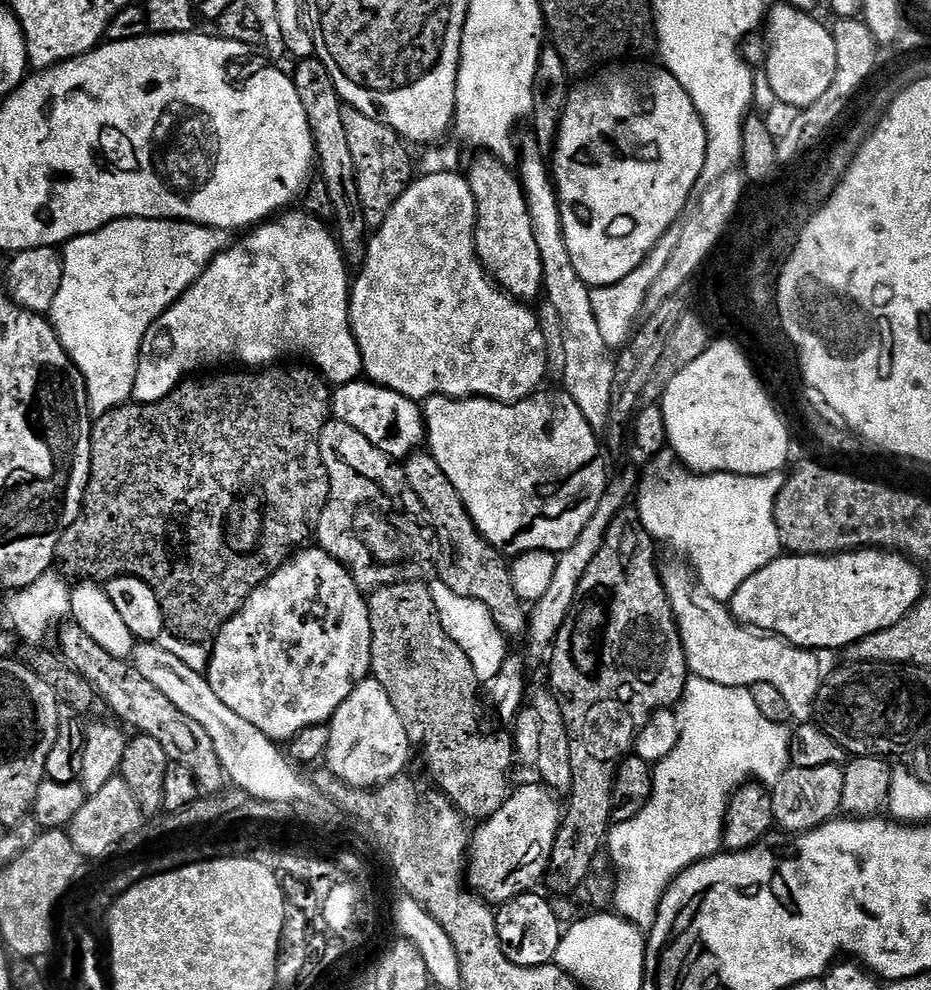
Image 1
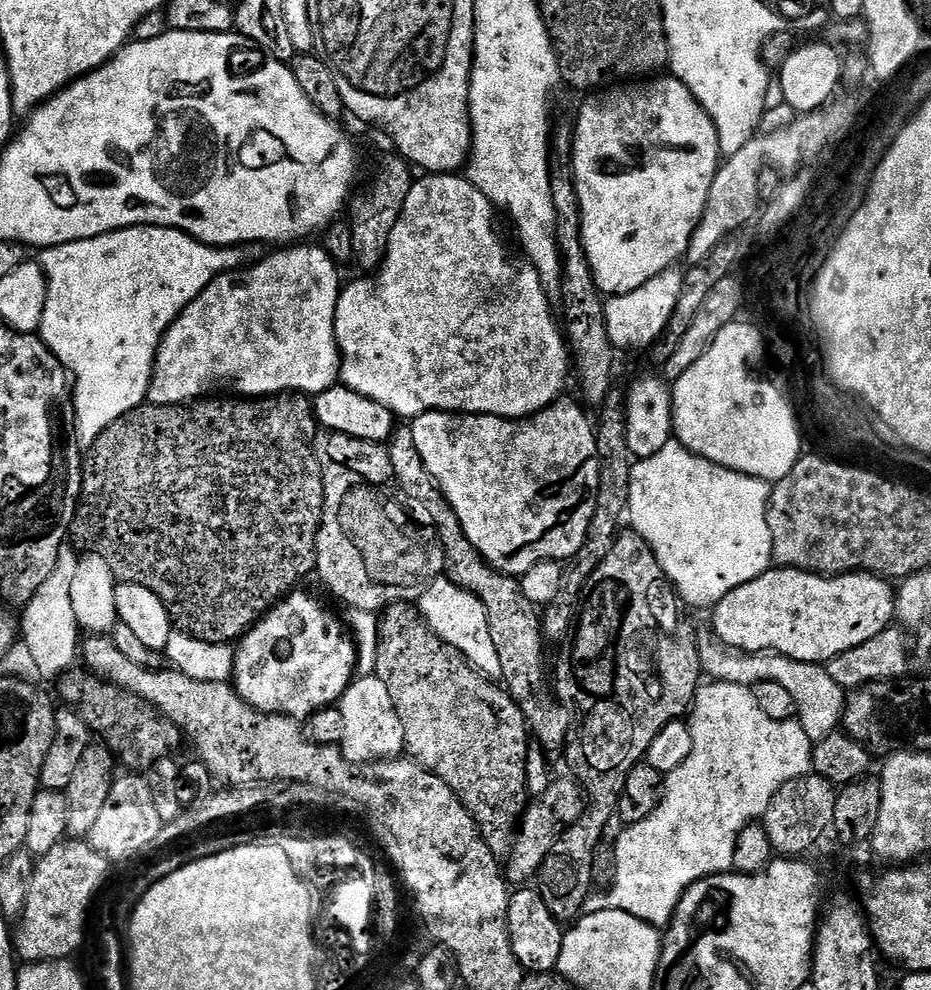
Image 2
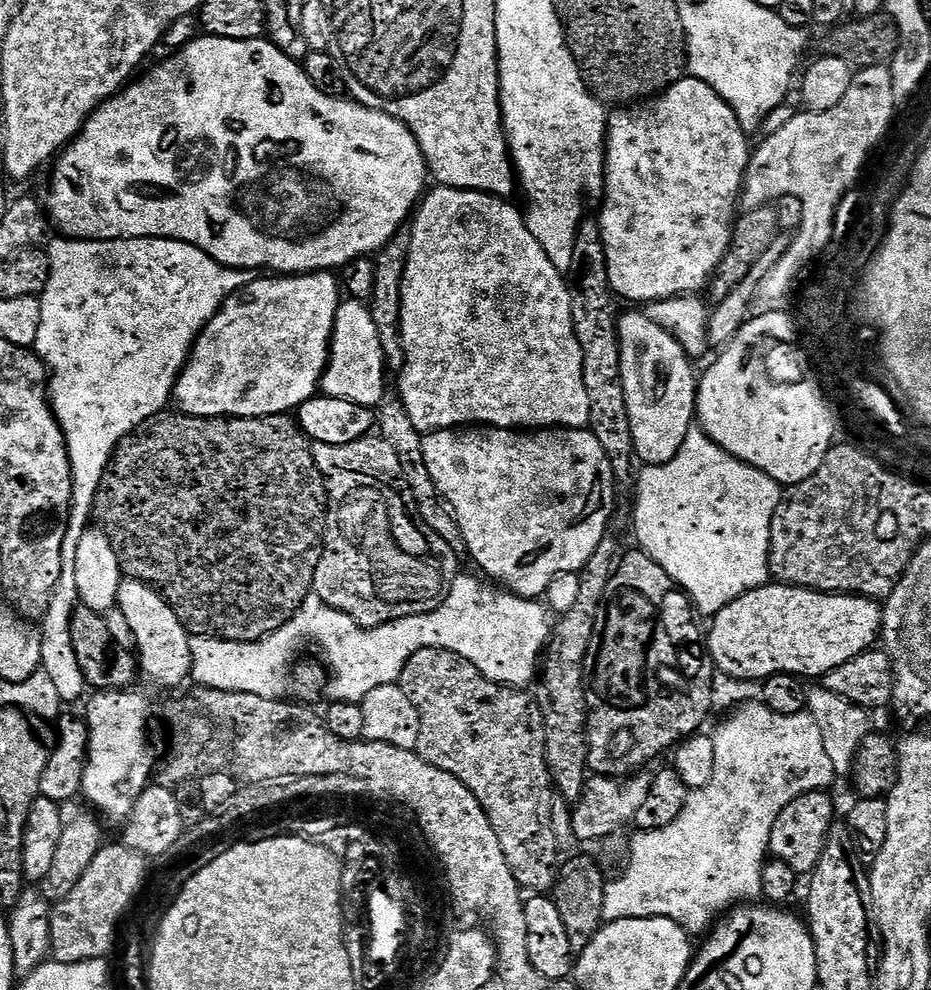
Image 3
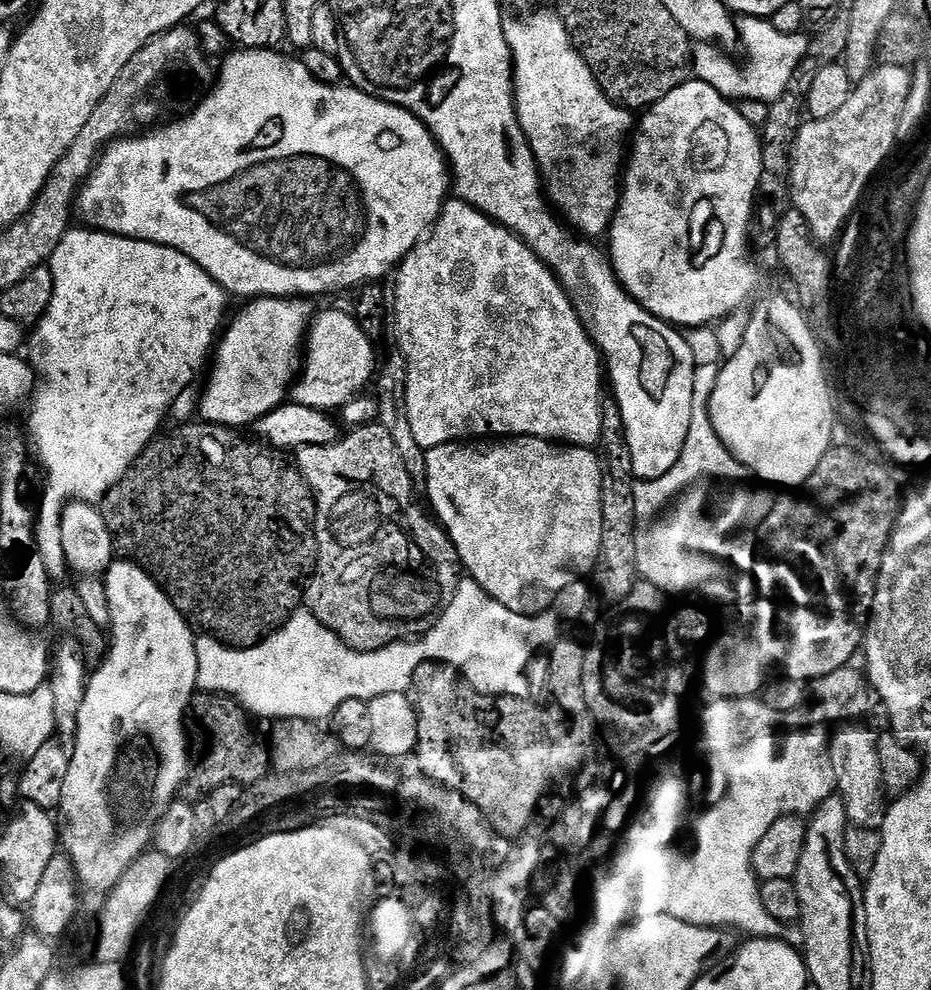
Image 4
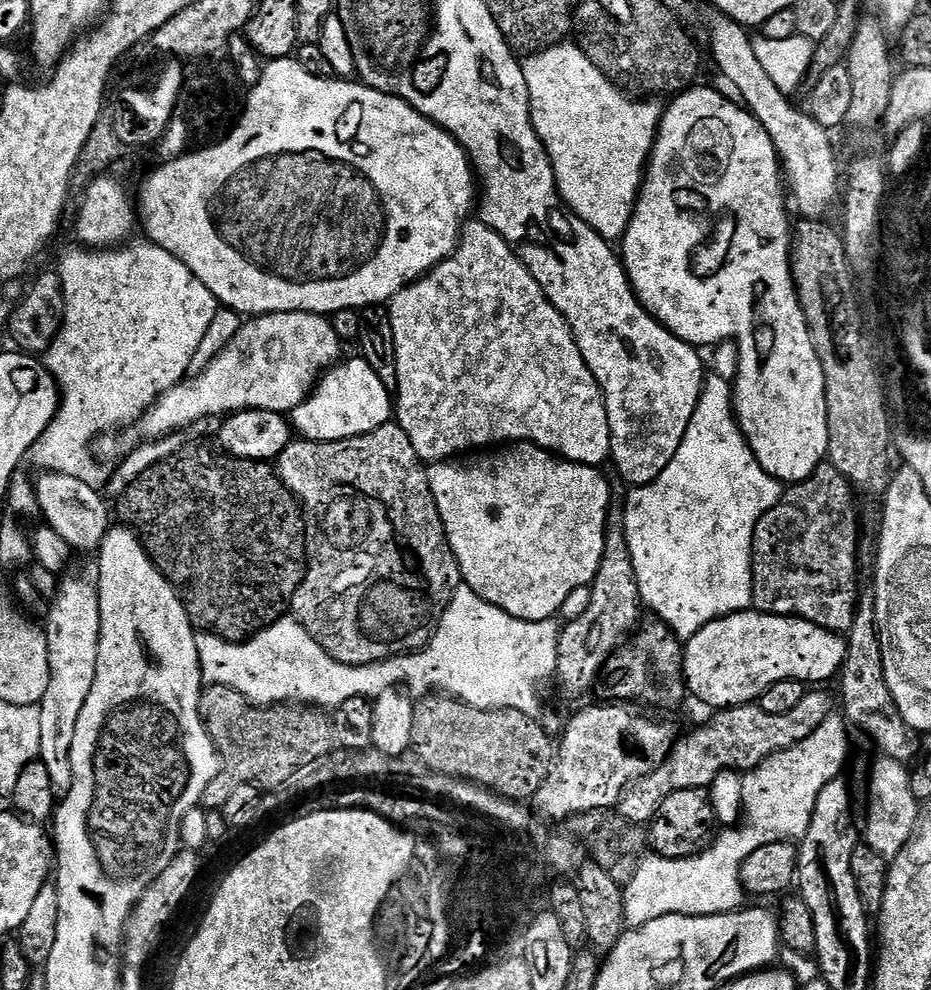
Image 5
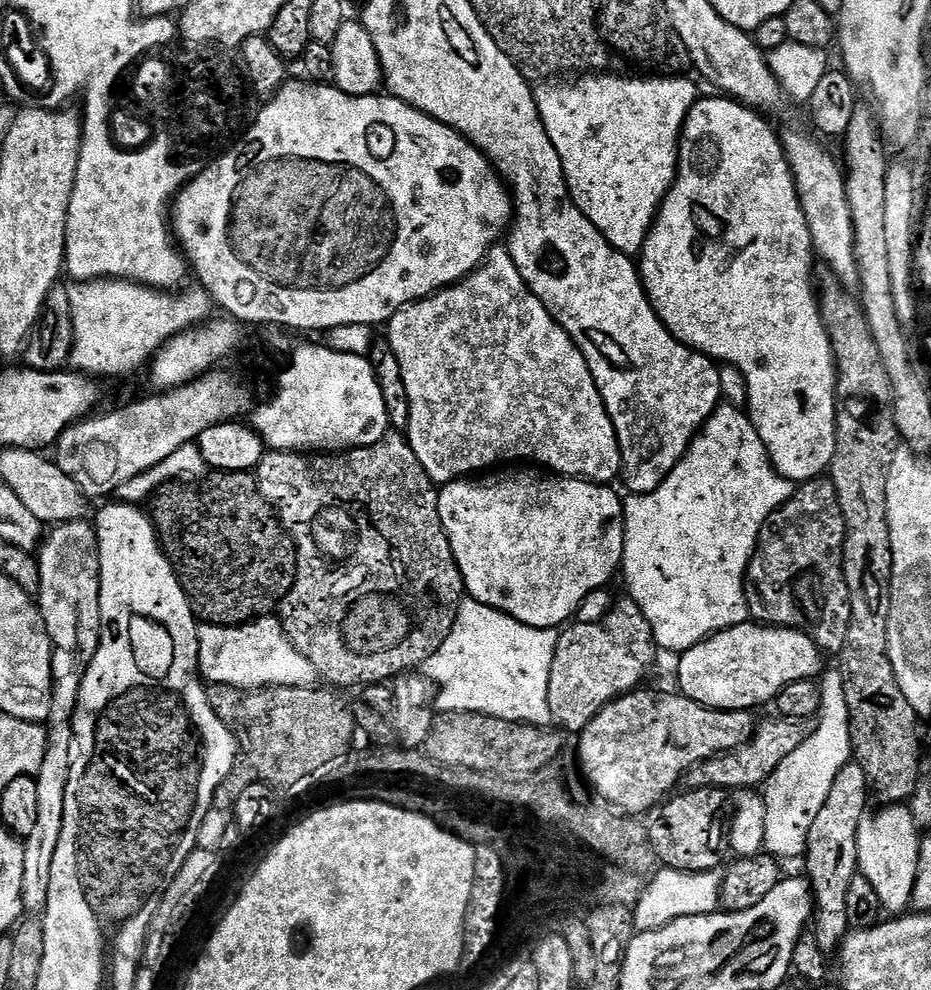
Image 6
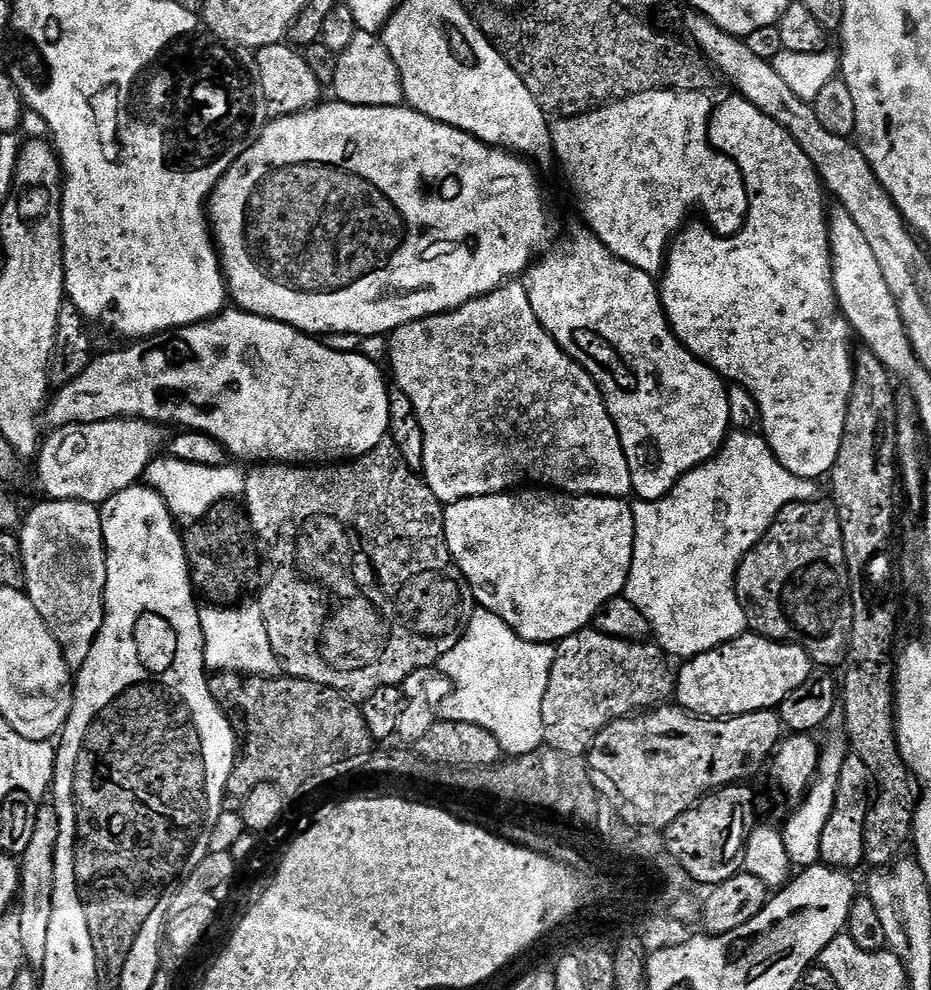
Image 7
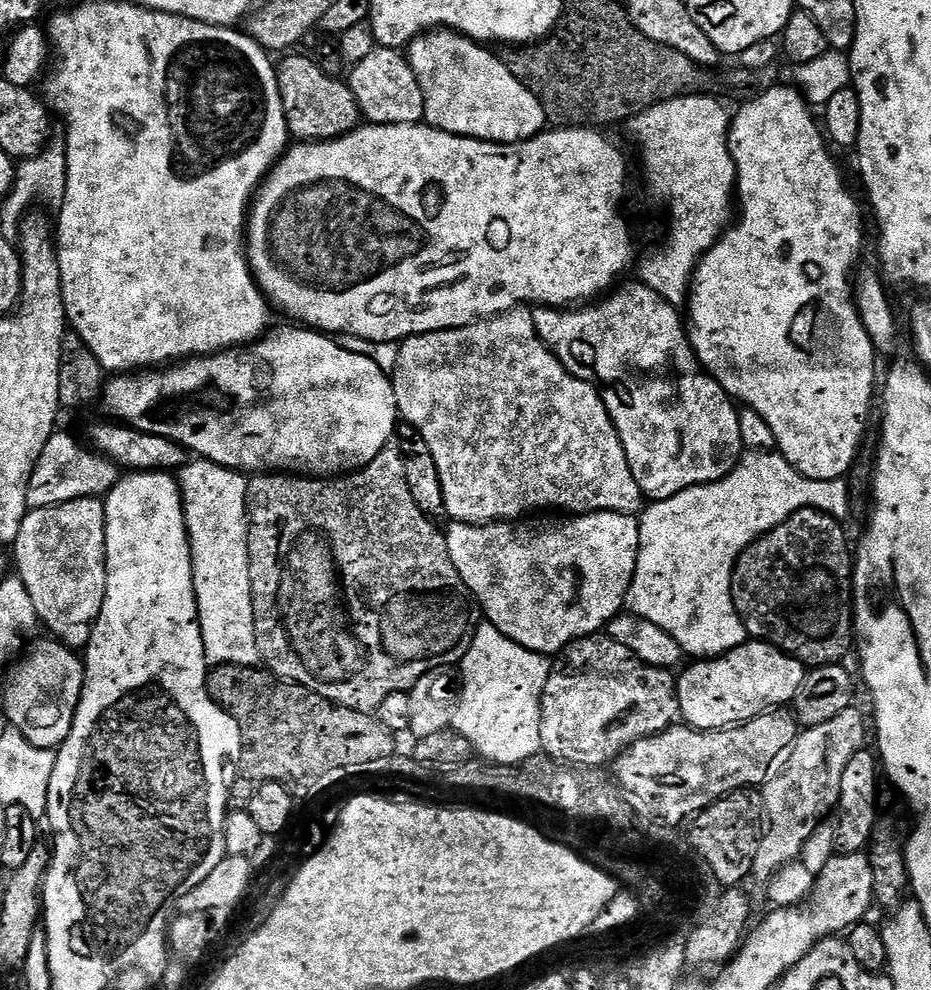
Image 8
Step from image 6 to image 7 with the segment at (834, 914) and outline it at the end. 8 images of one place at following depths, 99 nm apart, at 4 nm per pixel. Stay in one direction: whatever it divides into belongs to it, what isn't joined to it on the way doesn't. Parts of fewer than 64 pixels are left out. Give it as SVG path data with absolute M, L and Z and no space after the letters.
M845 755L842 770L838 774L836 801L834 810L826 822L826 830L822 830L820 858L823 863L841 870L853 870L865 863L864 831L868 825L870 796L868 800L868 784L870 788L870 769L860 756Z

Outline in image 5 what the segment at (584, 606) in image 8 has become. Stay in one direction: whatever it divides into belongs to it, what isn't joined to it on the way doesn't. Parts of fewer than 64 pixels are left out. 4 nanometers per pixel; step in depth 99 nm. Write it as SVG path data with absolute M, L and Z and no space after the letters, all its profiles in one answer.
M512 442L484 455L472 454L467 458L453 458L447 462L433 463L427 471L430 490L433 491L438 514L445 524L446 538L457 558L463 583L474 589L486 602L498 606L506 614L519 620L551 620L559 613L560 607L574 590L591 585L592 580L598 574L598 566L602 562L604 532L608 529L610 515L608 507L612 504L612 488L608 485L608 480L603 476L600 468L591 468L585 464L576 464L573 460L565 460L559 455L548 452L545 448L539 448L537 444Z

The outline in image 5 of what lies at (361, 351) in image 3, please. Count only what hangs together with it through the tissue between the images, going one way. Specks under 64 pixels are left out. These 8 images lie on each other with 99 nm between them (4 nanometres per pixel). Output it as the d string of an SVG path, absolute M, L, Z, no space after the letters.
M271 312L268 316L257 316L244 322L238 330L233 340L229 342L224 350L222 350L217 357L204 370L202 374L192 379L186 378L178 386L174 386L170 390L166 390L166 394L162 394L151 406L147 412L136 421L134 431L141 437L141 441L162 439L166 435L170 435L179 431L182 428L190 427L192 425L199 425L200 420L204 420L207 416L216 416L215 418L223 418L231 416L234 412L249 412L252 408L254 410L266 410L267 412L278 412L281 414L291 414L299 404L303 404L308 399L313 388L316 387L322 373L337 359L336 355L340 352L340 336L331 328L329 317L327 316L313 316L311 312Z

